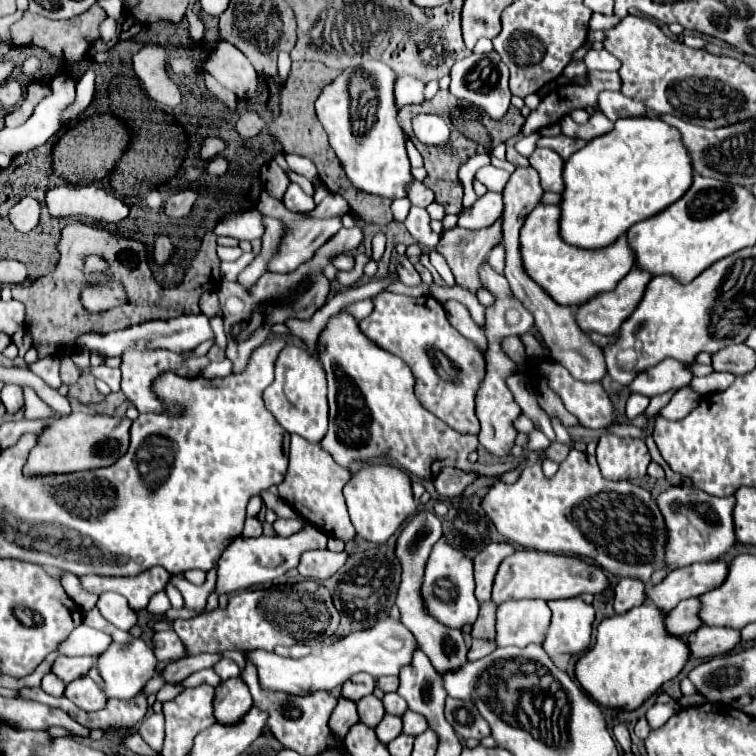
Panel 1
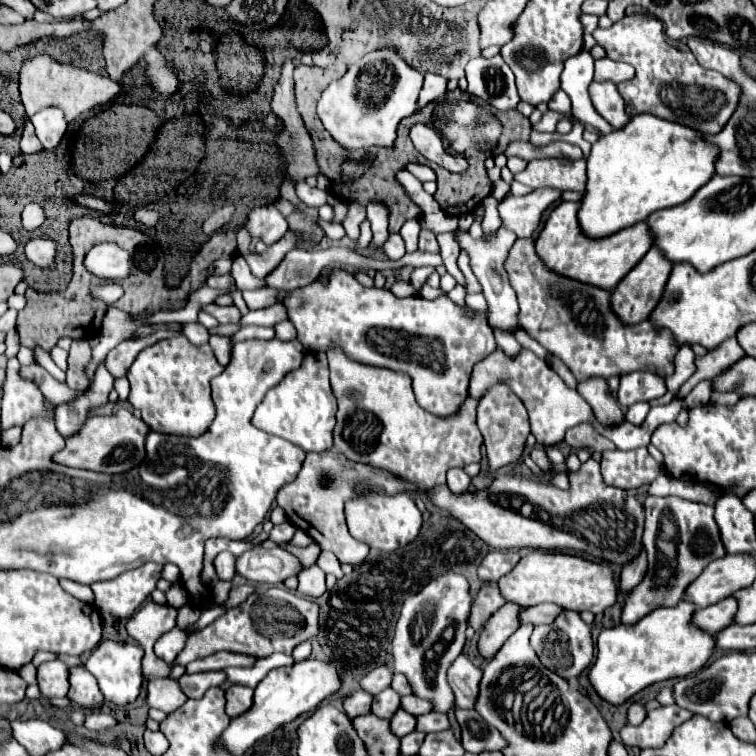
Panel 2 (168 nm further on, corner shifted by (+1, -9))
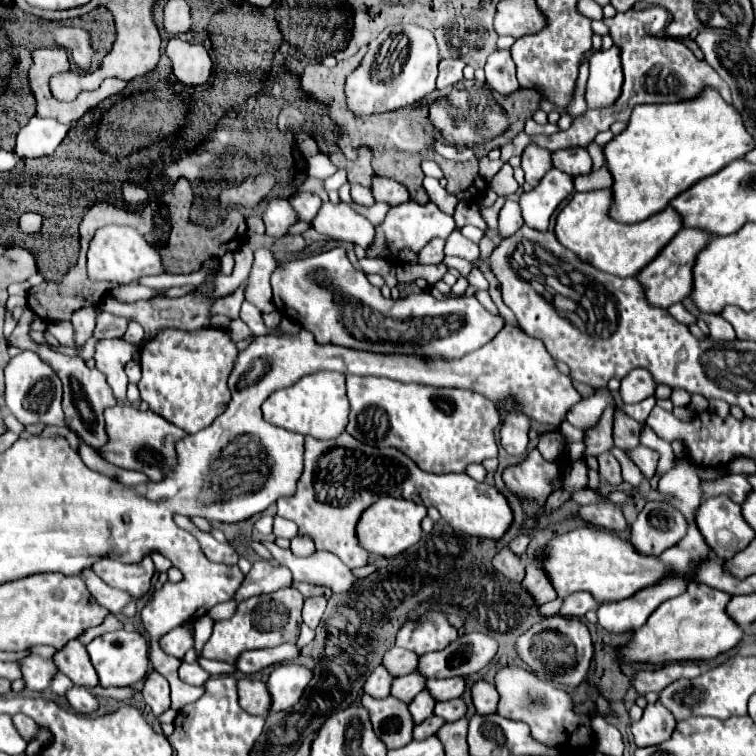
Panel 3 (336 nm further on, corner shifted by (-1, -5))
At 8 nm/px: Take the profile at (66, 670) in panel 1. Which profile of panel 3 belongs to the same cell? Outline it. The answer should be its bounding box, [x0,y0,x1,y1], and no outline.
[21,655,59,691]

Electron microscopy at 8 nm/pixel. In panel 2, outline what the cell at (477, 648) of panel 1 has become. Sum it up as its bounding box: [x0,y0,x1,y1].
[479,603,525,657]

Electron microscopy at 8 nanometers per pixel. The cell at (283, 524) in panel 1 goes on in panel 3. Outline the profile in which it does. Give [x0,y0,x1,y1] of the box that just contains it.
[273,517,297,539]

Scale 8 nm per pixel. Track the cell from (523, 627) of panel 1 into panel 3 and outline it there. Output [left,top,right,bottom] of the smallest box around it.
[559,593,599,617]

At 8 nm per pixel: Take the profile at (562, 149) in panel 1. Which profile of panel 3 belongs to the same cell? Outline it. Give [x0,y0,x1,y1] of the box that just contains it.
[501,5,731,161]

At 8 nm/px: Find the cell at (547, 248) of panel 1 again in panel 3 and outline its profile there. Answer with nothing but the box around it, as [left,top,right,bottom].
[555,191,681,277]

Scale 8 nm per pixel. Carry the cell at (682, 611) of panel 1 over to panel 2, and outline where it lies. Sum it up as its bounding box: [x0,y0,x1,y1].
[693,597,737,635]

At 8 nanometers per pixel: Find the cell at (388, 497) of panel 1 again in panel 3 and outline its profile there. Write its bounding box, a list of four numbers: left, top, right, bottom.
[357,497,427,557]

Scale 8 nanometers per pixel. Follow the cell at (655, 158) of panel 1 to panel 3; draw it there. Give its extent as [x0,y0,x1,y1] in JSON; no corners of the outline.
[605,91,755,223]

